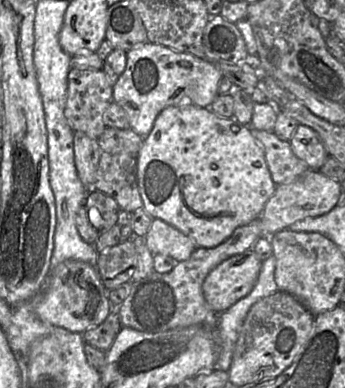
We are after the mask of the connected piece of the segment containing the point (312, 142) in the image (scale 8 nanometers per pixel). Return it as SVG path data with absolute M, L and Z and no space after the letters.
M298 124L289 142L294 154L304 161L310 170L320 171L329 154L313 129Z

